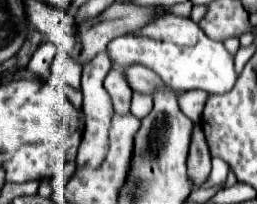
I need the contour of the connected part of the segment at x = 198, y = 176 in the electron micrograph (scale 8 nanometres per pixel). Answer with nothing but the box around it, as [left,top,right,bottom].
[188,124,210,188]

